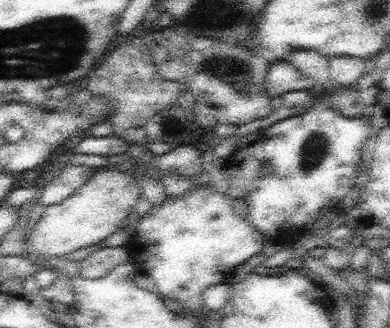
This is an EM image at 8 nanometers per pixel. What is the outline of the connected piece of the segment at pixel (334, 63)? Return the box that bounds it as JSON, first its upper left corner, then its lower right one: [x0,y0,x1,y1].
[329,56,372,88]

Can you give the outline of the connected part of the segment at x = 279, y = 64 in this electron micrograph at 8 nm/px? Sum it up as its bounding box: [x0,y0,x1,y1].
[266,60,314,101]

